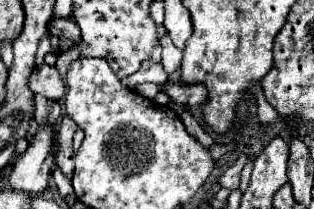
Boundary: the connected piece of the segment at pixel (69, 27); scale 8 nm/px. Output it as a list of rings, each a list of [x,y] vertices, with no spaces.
[[[55,17],[49,21],[49,33],[57,35],[57,37],[67,37],[73,43],[77,43],[77,39],[81,39],[81,31],[79,31],[77,23],[71,19],[61,19],[61,17]]]

